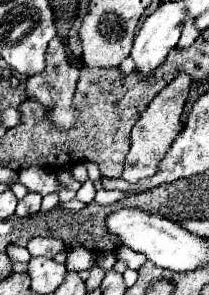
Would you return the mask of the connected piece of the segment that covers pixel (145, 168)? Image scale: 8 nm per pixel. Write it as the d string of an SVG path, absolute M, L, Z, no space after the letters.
M179 73L171 83L163 87L163 91L143 111L141 119L135 123L131 131L131 149L127 153L125 169L121 175L125 181L141 181L145 177L151 177L157 171L159 161L165 157L167 149L171 147L171 143L177 139L177 135L183 129L181 113L189 95L189 85L191 85L191 77L187 73Z

